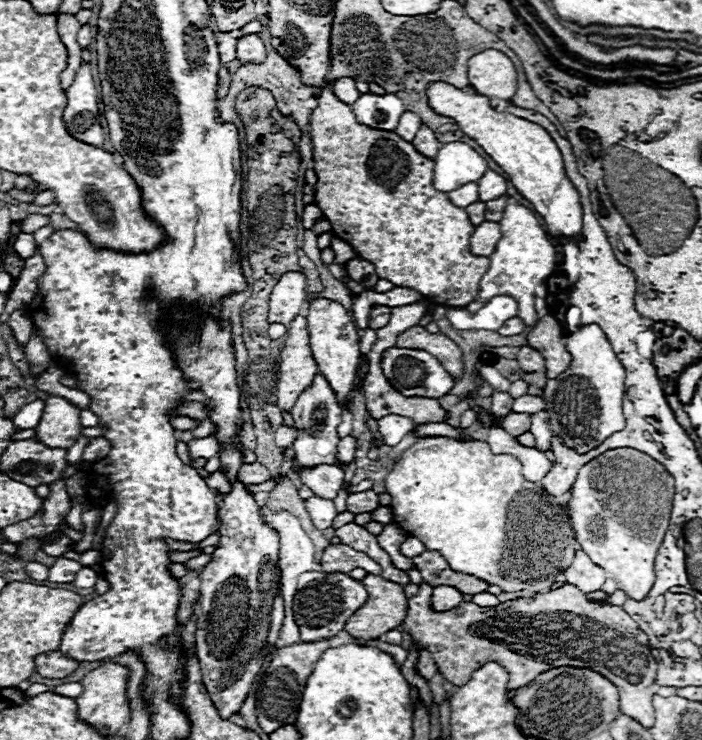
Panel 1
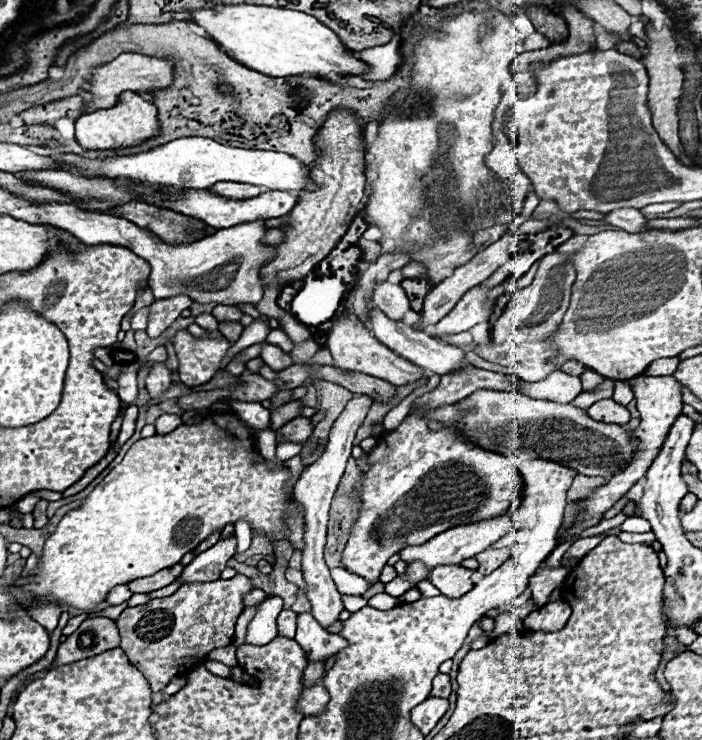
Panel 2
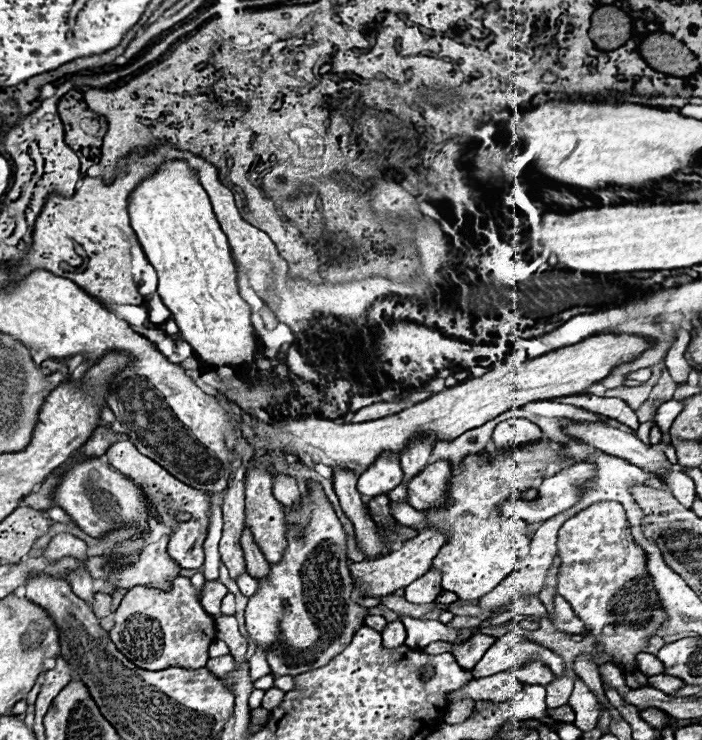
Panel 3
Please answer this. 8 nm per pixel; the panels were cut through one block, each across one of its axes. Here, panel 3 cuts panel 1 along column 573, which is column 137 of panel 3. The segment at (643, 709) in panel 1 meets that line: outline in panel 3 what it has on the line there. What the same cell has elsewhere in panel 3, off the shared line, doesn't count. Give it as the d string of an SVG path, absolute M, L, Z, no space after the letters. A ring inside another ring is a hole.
M176 576L170 590L152 586L130 588L114 616L110 640L130 662L144 670L164 670L170 666L204 668L208 662L208 646L216 640L214 618L204 612L196 588L184 576Z

